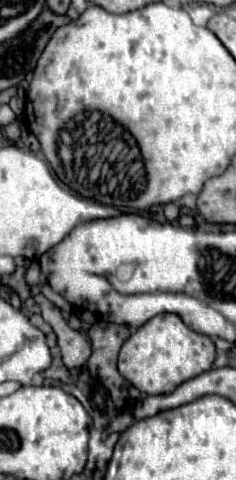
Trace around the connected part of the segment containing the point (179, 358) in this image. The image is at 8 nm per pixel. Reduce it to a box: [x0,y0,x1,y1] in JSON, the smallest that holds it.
[119,315,215,395]

